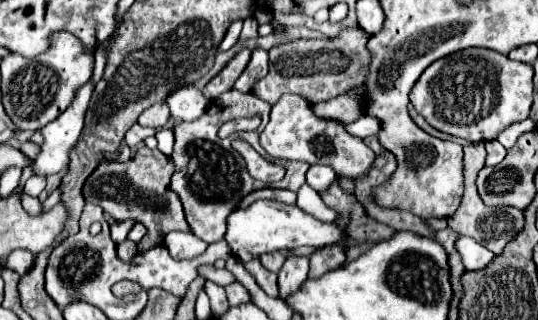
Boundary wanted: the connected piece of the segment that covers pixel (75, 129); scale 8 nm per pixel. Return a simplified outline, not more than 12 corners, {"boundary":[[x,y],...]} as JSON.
{"boundary":[[95,84],[77,88],[71,106],[41,128],[35,174],[67,170]]}

